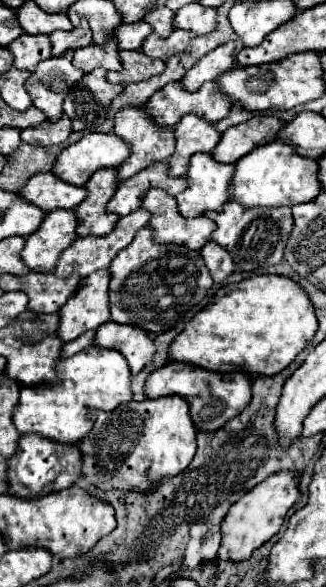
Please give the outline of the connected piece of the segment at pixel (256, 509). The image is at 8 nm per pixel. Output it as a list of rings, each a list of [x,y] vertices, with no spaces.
[[[278,471],[270,477],[266,477],[260,485],[256,485],[246,497],[240,497],[232,507],[226,519],[222,521],[222,545],[218,551],[218,559],[232,559],[242,561],[252,555],[254,549],[258,549],[264,541],[272,539],[282,523],[286,513],[300,501],[300,489],[298,489],[298,473],[296,471]]]

